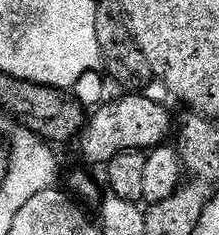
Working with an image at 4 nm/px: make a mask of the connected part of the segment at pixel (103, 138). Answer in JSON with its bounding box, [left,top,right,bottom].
[80,94,172,166]

